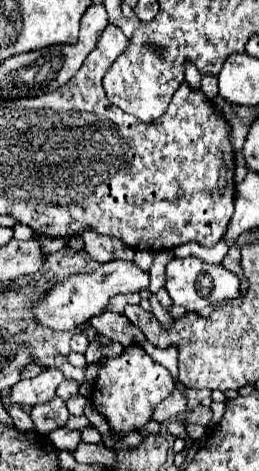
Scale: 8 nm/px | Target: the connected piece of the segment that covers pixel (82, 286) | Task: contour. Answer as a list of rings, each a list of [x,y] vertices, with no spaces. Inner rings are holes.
[[[111,260],[111,262],[99,264],[99,268],[93,272],[71,274],[67,280],[57,282],[49,292],[45,292],[45,298],[39,300],[37,306],[33,306],[33,314],[37,322],[47,328],[71,330],[83,322],[89,322],[93,316],[101,314],[115,294],[139,292],[145,288],[149,288],[147,272],[141,272],[137,266],[133,266],[133,262]]]

